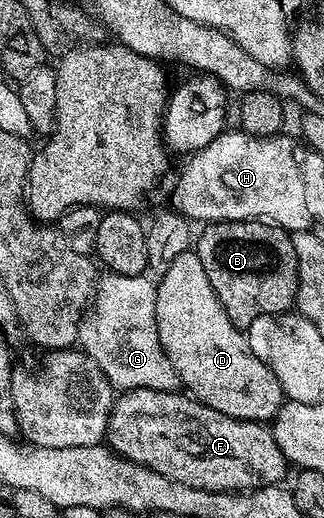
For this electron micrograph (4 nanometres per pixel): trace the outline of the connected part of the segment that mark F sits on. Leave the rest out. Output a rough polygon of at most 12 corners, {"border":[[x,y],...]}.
{"border":[[181,390],[114,399],[118,456],[206,492],[277,486],[264,423]]}

